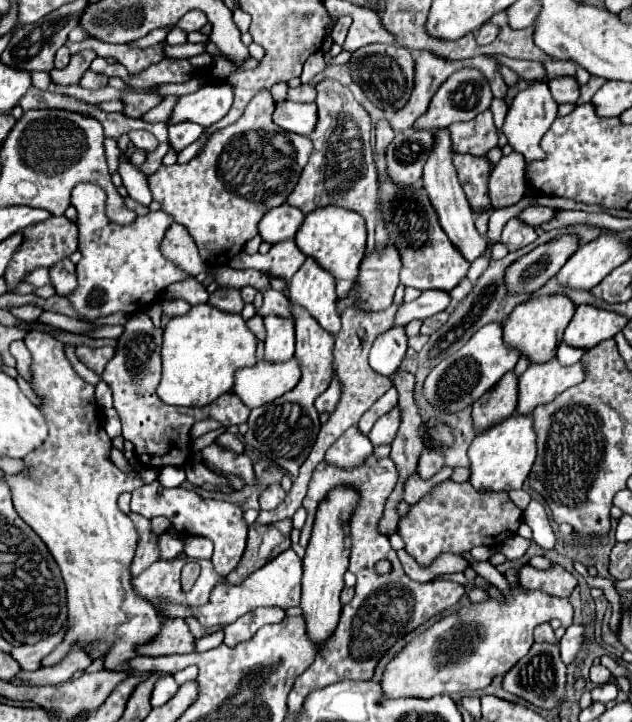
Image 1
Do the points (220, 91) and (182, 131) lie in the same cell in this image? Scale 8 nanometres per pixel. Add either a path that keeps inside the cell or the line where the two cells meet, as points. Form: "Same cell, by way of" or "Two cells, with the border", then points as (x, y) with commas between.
Two cells, with the border (168, 125), (173, 125), (177, 122), (189, 121), (201, 124), (201, 126), (205, 127), (206, 129)

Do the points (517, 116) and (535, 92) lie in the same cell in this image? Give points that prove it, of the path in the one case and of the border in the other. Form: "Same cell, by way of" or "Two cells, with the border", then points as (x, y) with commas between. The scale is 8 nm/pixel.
Same cell, by way of (524, 99)

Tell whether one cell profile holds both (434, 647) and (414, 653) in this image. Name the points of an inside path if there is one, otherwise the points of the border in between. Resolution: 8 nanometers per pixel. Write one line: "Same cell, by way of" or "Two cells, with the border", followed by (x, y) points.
Same cell, by way of (424, 647)

